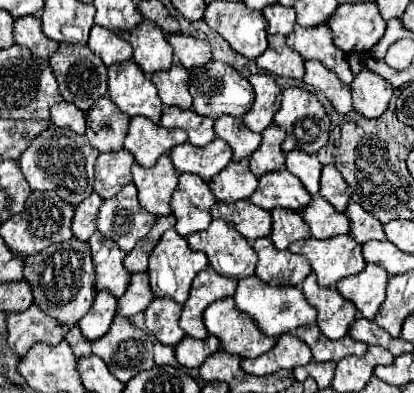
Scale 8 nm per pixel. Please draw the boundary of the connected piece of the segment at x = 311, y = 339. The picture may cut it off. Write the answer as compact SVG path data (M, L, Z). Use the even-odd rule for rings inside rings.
M307 325L307 327L299 327L295 331L295 335L299 339L303 339L313 353L315 361L341 361L347 355L365 355L367 351L367 343L355 341L349 335L333 341L329 337L325 337L317 325Z

